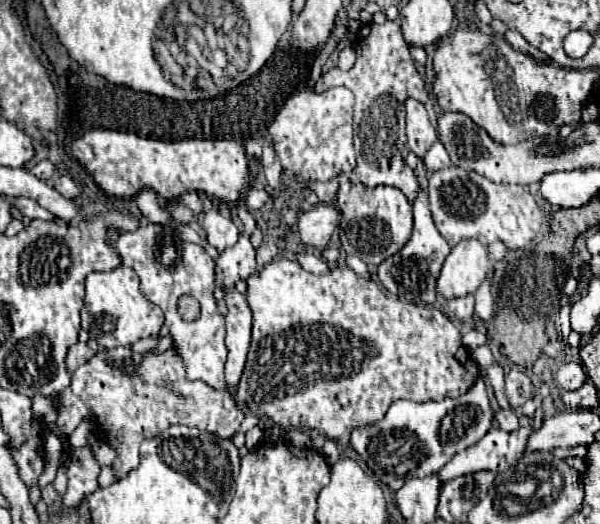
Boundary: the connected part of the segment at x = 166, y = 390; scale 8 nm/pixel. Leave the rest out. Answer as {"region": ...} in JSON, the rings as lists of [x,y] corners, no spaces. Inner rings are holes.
{"region":[[[117,347],[101,349],[71,375],[71,385],[59,393],[57,427],[63,435],[71,435],[75,427],[89,417],[95,417],[91,421],[105,431],[109,445],[117,449],[119,455],[113,467],[121,479],[139,465],[139,445],[143,437],[155,437],[167,427],[183,423],[231,439],[245,415],[229,391],[211,389],[203,381],[187,381],[185,363],[173,349],[161,355],[141,355],[129,347]]]}

